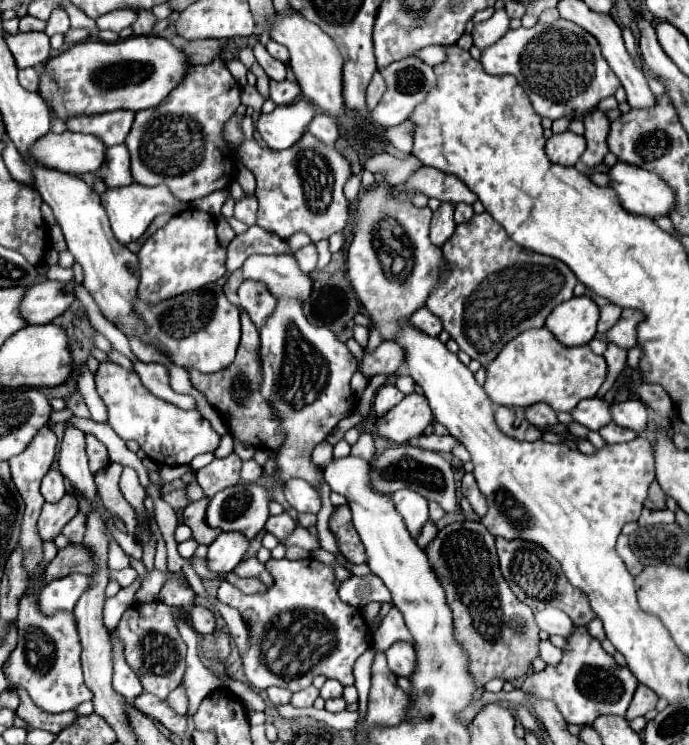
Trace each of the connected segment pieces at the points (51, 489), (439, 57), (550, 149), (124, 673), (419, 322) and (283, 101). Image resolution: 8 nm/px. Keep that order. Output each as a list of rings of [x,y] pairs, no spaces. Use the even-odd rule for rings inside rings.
[[[53,467],[51,471],[47,471],[41,483],[41,493],[49,503],[57,503],[65,495],[65,477],[61,475],[59,469]]]
[[[443,45],[427,47],[427,49],[419,51],[419,53],[415,53],[415,57],[425,59],[425,63],[427,63],[427,65],[439,65],[439,63],[443,63],[443,61],[447,59],[447,55],[445,55],[445,47],[443,47]]]
[[[571,131],[551,135],[545,143],[545,153],[547,153],[549,161],[557,163],[557,165],[565,165],[565,167],[577,165],[583,151],[585,151],[585,137],[575,135]]]
[[[107,629],[109,637],[111,637],[111,645],[113,645],[113,689],[117,693],[121,693],[127,701],[133,701],[137,695],[143,693],[143,687],[139,683],[139,677],[131,671],[131,667],[125,663],[123,657],[123,643],[121,639],[117,639],[115,629]]]
[[[421,307],[419,311],[415,311],[409,321],[411,321],[411,325],[413,325],[415,329],[427,333],[429,337],[437,337],[437,335],[443,331],[441,319],[435,317],[427,307]]]
[[[271,81],[271,99],[275,105],[289,105],[299,97],[301,89],[293,81]]]

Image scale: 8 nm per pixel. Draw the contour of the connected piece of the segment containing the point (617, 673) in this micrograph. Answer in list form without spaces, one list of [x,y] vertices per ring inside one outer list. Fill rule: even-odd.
[[[577,627],[577,631],[573,631],[573,635],[567,639],[561,663],[549,665],[541,673],[527,675],[521,689],[553,701],[567,723],[591,725],[599,715],[625,715],[637,685],[637,677],[627,667],[619,667],[585,627]]]

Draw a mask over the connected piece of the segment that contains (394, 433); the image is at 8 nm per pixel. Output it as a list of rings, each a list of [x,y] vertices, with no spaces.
[[[411,393],[399,405],[389,409],[383,417],[377,417],[375,431],[379,437],[391,443],[407,443],[423,433],[423,429],[433,421],[429,403],[423,395]]]

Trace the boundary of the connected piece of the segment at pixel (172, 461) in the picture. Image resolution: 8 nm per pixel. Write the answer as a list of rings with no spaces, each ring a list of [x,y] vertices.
[[[103,361],[95,373],[97,393],[107,407],[107,423],[123,441],[137,441],[145,455],[157,465],[189,465],[199,453],[215,451],[221,437],[213,431],[207,419],[199,411],[179,409],[155,397],[139,379],[135,371],[129,371],[113,361]]]

